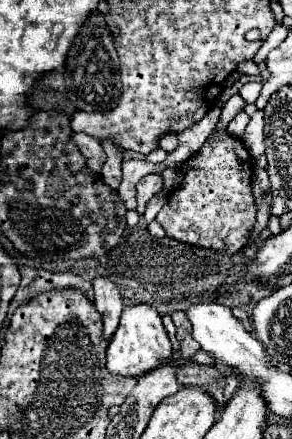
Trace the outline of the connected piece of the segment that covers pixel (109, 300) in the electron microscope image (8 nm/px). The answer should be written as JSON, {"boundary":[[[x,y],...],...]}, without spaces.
{"boundary":[[[97,278],[93,282],[93,292],[95,292],[95,308],[103,320],[103,338],[109,340],[113,338],[115,330],[117,330],[117,322],[121,318],[121,310],[123,310],[123,302],[121,302],[121,294],[119,288],[113,286],[113,282],[109,282],[107,278]]]}

